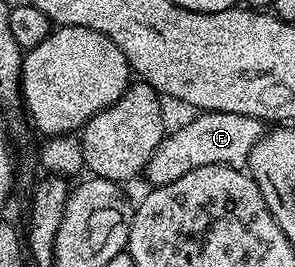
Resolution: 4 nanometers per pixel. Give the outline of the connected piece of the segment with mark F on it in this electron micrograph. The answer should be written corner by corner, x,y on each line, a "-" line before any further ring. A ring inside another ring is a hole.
203,111
193,116
183,127
169,132
160,141
156,153
148,161
144,172
147,184
163,187
184,173
192,173
192,169
200,169
204,165
224,165
225,167
245,168
249,161
252,147
264,134
263,120
244,117
240,113
220,113
219,111

